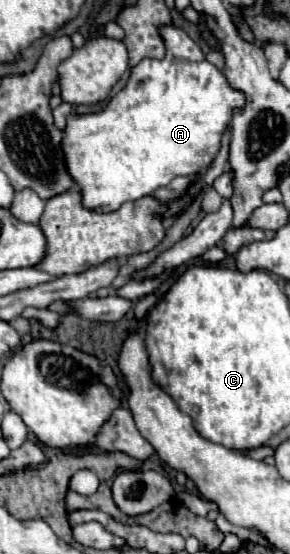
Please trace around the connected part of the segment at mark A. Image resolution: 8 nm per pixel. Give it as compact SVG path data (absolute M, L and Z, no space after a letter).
M165 24L159 28L159 34L167 42L163 60L141 60L131 70L125 88L117 92L101 112L67 116L67 128L61 140L65 168L87 210L113 212L129 200L139 200L167 186L175 176L195 176L203 172L219 152L221 134L231 124L233 108L245 102L243 94L229 86L225 74L205 60L199 46L181 28Z

